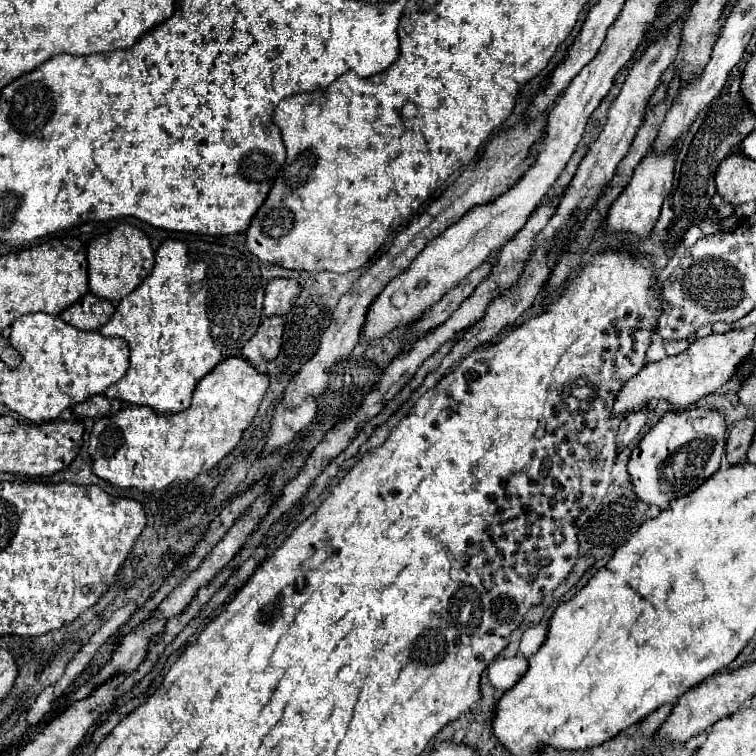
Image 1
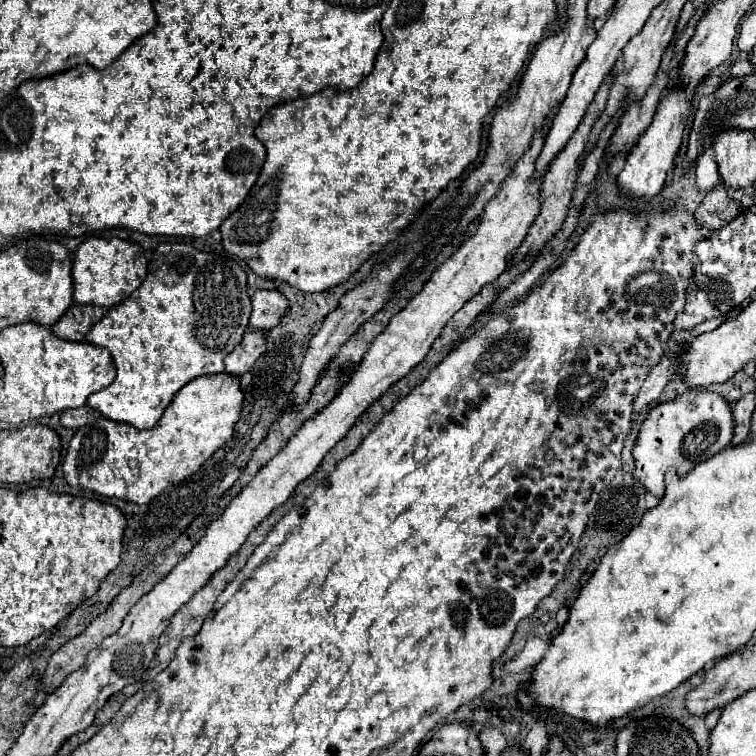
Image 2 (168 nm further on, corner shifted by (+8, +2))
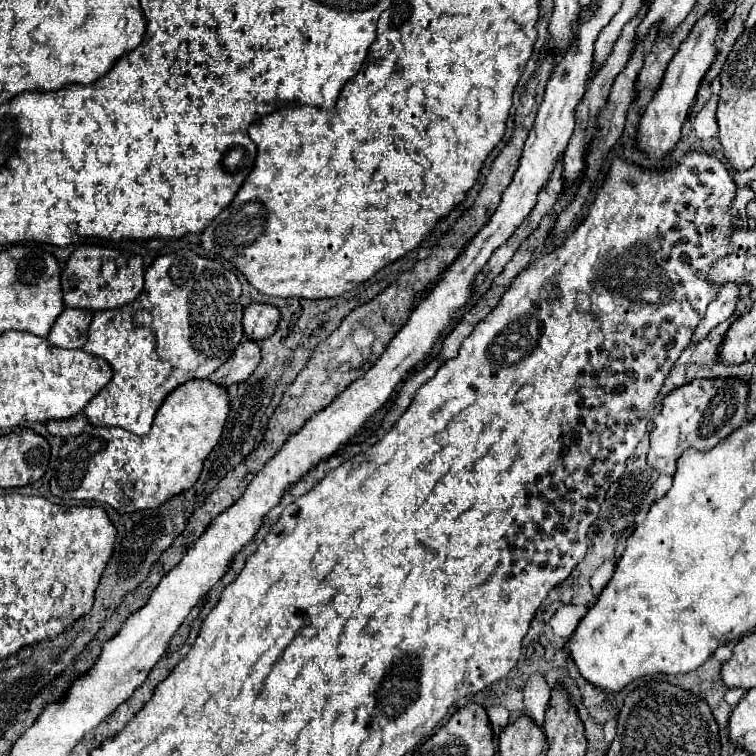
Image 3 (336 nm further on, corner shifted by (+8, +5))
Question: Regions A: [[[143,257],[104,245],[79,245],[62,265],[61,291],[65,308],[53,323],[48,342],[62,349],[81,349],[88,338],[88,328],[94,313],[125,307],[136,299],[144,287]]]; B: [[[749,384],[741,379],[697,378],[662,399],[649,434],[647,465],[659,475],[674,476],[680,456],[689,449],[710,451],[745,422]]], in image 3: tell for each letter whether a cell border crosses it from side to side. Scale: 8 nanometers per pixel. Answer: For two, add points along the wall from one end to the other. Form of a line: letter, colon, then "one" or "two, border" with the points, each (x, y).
A: two, border (65, 307), (86, 308), (94, 312)
B: one

